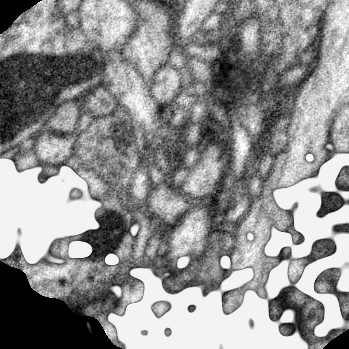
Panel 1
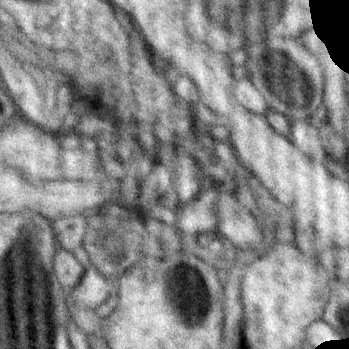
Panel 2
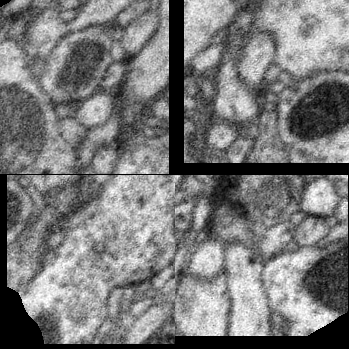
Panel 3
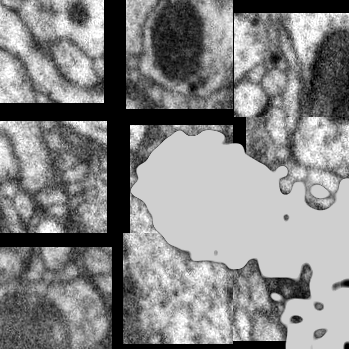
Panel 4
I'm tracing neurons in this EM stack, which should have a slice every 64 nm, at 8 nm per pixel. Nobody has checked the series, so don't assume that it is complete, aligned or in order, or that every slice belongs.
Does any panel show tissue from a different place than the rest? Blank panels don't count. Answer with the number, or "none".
none

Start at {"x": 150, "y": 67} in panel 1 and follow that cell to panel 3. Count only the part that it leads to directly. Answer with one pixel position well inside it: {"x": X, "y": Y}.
{"x": 199, "y": 306}

